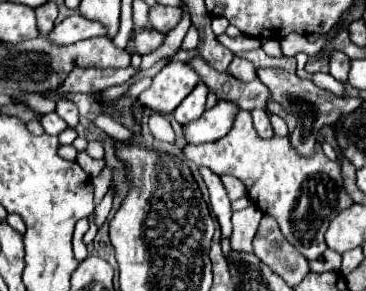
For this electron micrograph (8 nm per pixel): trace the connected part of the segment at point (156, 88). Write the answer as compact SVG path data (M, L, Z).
M171 61L153 77L153 85L143 91L139 99L153 111L167 115L177 109L177 105L195 89L197 83L199 75L189 63Z

